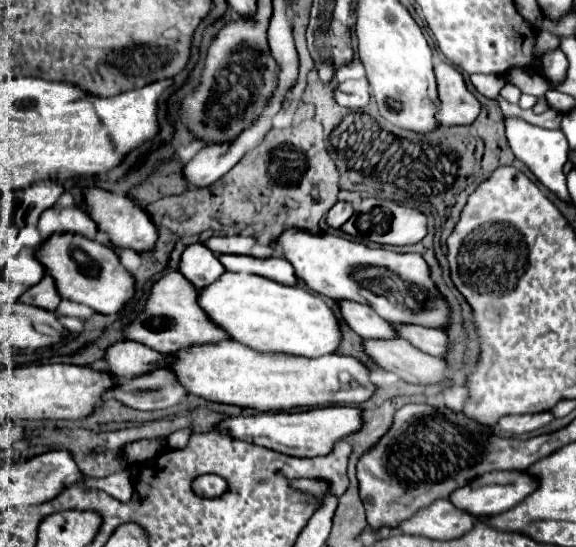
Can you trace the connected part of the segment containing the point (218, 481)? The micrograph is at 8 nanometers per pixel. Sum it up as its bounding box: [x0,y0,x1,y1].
[191,476,227,498]

